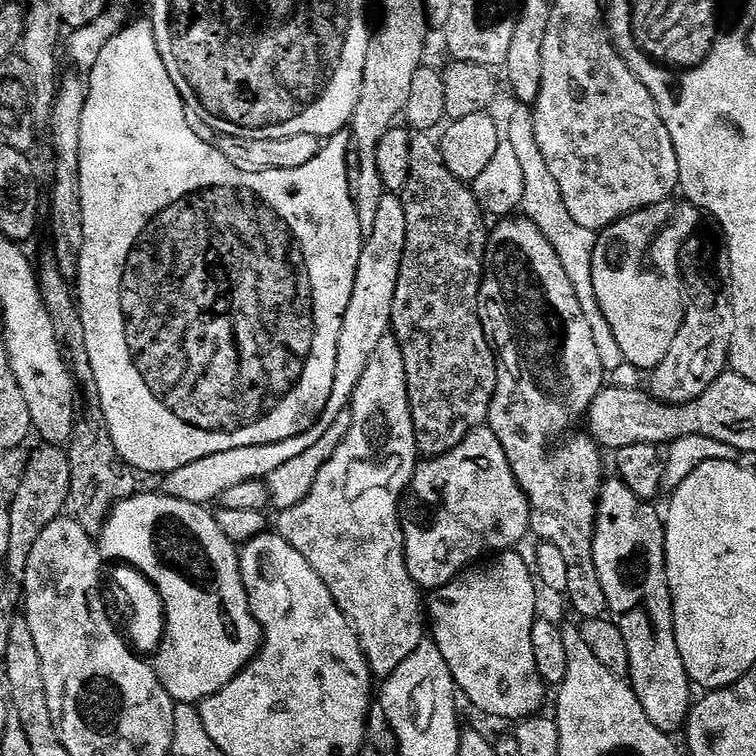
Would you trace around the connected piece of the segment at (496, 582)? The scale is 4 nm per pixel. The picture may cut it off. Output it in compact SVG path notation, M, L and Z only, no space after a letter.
M509 550L493 555L491 558L485 559L483 562L477 563L475 566L469 566L446 586L435 589L431 593L432 596L426 600L426 616L430 621L430 639L433 644L438 646L438 650L442 654L442 658L446 658L446 666L452 675L452 683L457 689L464 691L464 696L477 708L480 712L485 712L488 716L497 716L500 720L512 720L511 722L519 722L526 716L537 715L541 711L540 708L544 704L544 691L546 685L541 680L536 663L534 662L534 654L532 653L532 643L530 642L530 634L532 633L532 623L537 617L536 598L538 593L537 585L534 583L533 569L530 567L529 561L523 560L519 556L519 551Z

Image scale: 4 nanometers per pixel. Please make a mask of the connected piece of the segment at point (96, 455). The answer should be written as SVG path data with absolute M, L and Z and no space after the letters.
M77 419L66 451L70 464L70 494L66 508L82 526L82 530L89 534L99 533L113 504L145 491L145 477L120 459L108 429L99 419Z

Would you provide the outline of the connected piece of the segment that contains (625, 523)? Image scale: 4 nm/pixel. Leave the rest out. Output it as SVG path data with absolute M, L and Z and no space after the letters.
M619 478L605 479L600 486L596 502L596 522L592 530L592 561L598 572L598 582L606 594L610 620L625 640L628 655L627 679L632 685L646 718L658 726L658 730L672 734L685 723L690 711L688 688L690 681L686 666L678 654L678 646L672 629L672 595L668 589L664 565L664 521L661 513L652 509L647 500L639 500Z

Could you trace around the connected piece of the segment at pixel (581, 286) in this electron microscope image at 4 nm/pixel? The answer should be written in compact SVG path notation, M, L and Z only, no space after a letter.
M519 102L513 103L513 105L513 108L508 112L506 138L510 142L510 147L517 154L518 163L522 166L522 182L524 185L522 186L520 208L526 219L534 222L534 226L538 226L538 230L546 236L546 242L550 242L550 246L554 248L554 254L558 254L558 258L561 259L562 270L566 270L566 278L570 278L570 286L576 291L578 306L582 308L582 314L585 315L586 323L590 326L590 334L594 336L594 346L598 348L598 358L602 358L602 366L606 370L614 369L622 362L620 347L614 338L614 330L610 330L610 322L606 322L606 314L602 314L602 310L598 306L598 298L594 294L592 255L594 254L597 233L586 230L586 226L582 226L579 222L574 222L574 217L570 214L570 210L566 210L566 202L562 202L562 190L558 190L558 182L554 182L553 176L550 175L550 170L546 166L546 158L542 158L542 150L538 150L538 138L534 134L532 108Z

